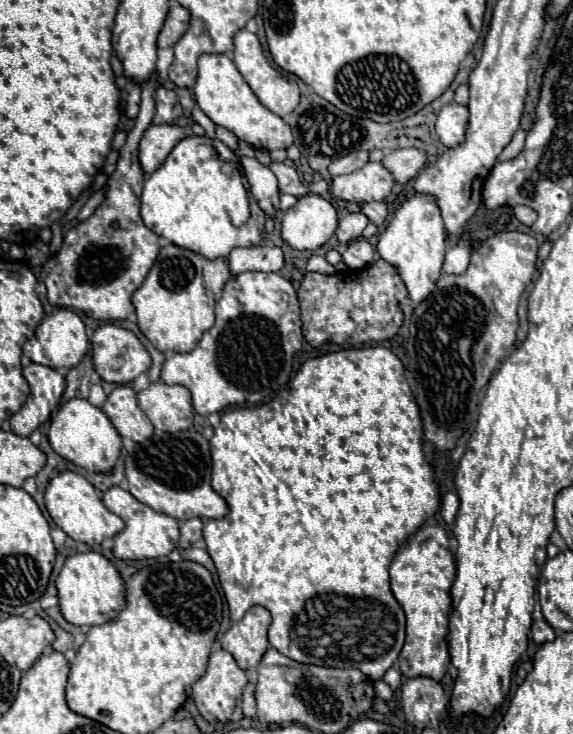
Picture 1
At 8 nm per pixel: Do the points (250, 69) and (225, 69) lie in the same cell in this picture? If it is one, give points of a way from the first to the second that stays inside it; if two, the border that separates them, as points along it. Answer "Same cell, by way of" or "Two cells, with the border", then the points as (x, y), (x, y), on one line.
Two cells, with the border (231, 56), (240, 74), (248, 82), (258, 100), (268, 110), (284, 118)

